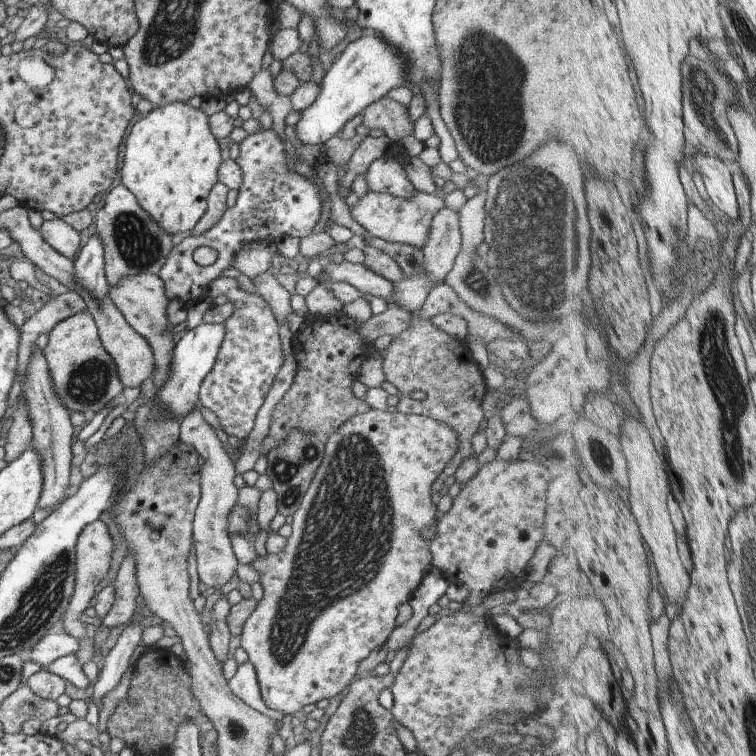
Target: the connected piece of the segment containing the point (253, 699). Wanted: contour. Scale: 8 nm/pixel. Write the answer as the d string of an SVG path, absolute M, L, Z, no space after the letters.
M249 661L237 664L236 671L227 681L227 686L234 695L239 697L247 706L253 707L253 710L260 714L269 716L275 722L284 717L284 714L281 714L281 712L269 710L269 708L263 704L255 669Z

